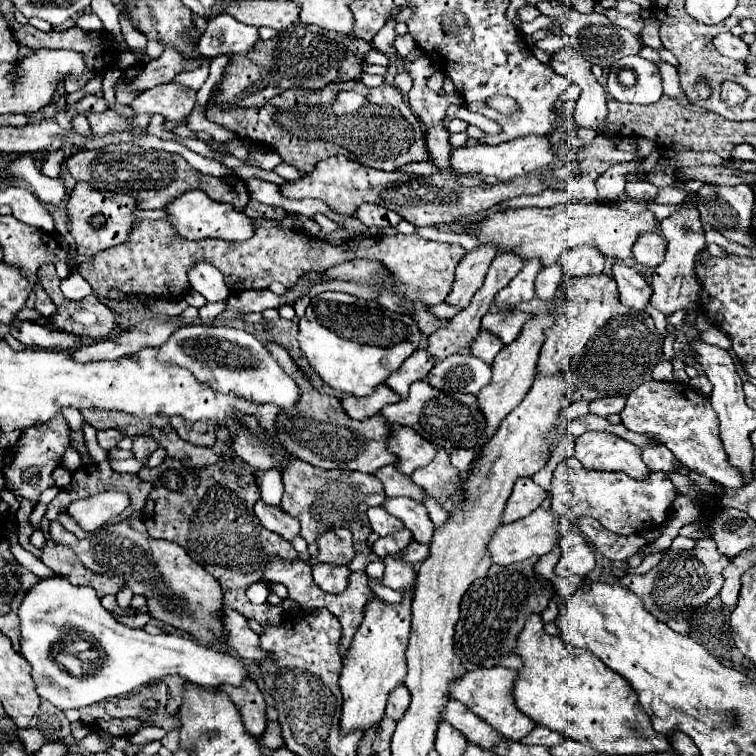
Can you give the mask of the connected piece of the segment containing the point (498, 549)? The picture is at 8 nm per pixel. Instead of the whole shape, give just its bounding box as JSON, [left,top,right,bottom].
[489,507,559,565]

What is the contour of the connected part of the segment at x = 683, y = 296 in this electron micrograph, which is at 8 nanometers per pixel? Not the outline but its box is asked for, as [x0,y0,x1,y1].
[651,195,705,317]

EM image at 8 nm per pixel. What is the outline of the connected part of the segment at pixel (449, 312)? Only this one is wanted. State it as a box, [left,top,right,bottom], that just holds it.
[427,302,459,319]

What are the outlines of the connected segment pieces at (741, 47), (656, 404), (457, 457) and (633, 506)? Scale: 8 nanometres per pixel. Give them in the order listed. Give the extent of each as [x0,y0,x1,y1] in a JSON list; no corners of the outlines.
[[713,33,749,59],[621,381,745,489],[449,449,475,471],[551,457,677,535]]

